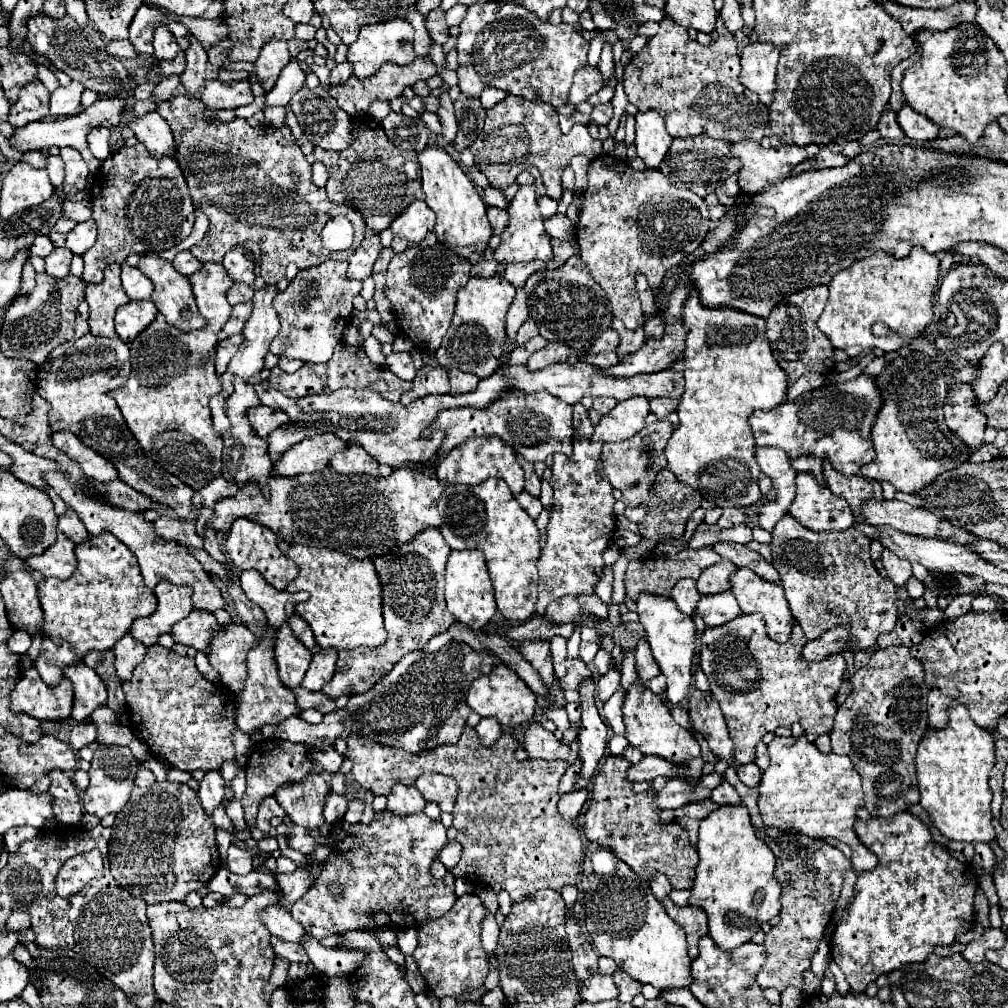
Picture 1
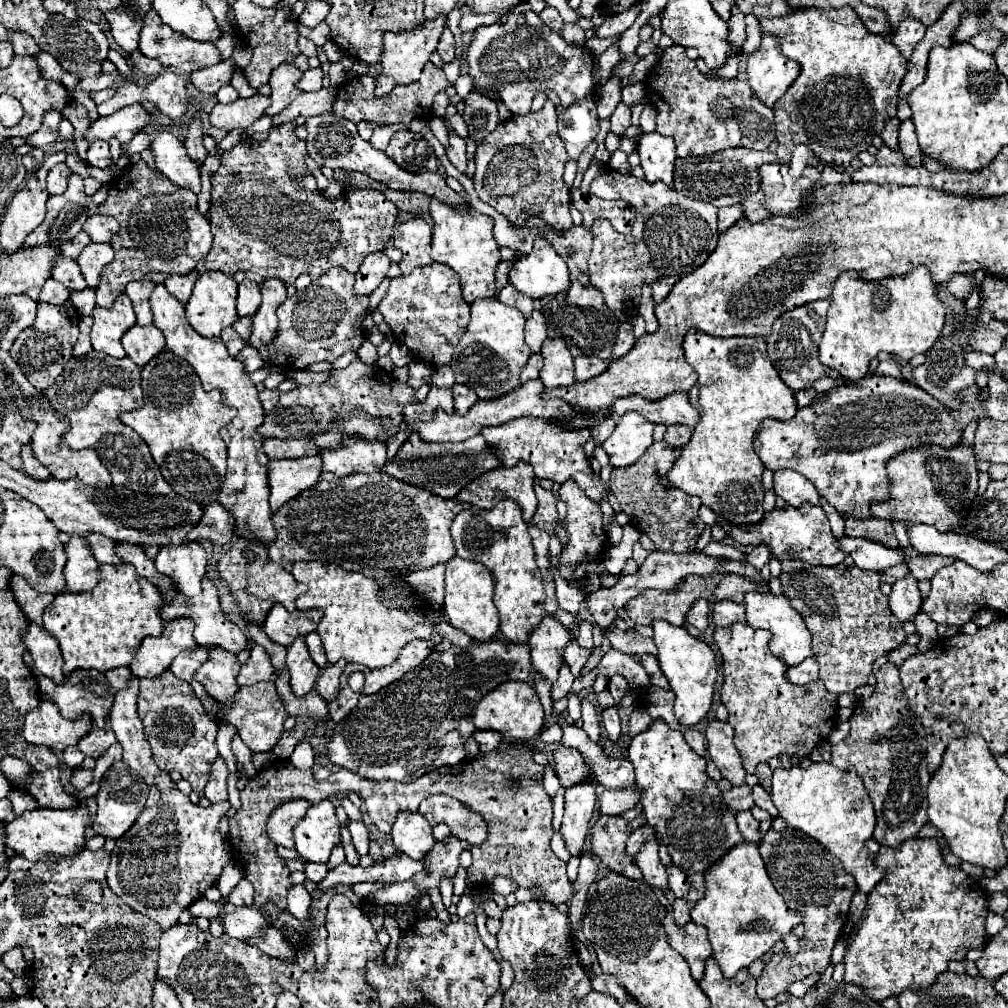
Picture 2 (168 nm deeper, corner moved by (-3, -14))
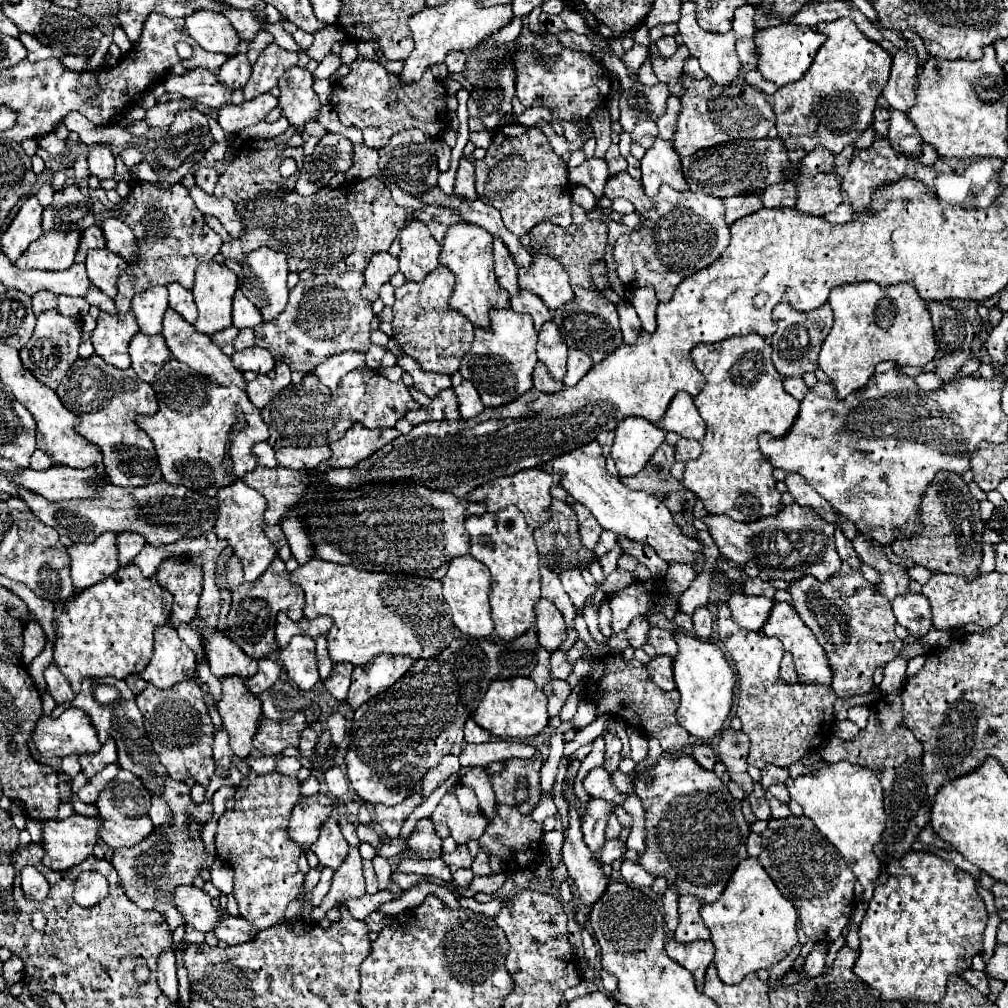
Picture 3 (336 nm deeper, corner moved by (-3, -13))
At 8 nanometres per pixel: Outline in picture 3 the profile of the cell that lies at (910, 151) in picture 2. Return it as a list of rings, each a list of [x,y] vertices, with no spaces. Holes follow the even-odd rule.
[[[890,107],[888,111],[890,111],[890,131],[888,131],[888,139],[890,139],[892,147],[902,153],[902,149],[900,149],[900,139],[902,139],[902,137],[908,137],[908,135],[916,135],[916,127],[912,125],[912,121],[908,119],[906,113],[896,111],[896,109],[892,109],[892,107]]]

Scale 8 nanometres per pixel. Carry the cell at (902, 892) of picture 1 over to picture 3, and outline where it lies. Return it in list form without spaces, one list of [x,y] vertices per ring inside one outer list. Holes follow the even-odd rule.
[[[910,851],[906,853],[900,861],[900,869],[892,869],[892,875],[890,879],[894,881],[886,881],[884,885],[876,885],[874,889],[874,897],[868,905],[868,911],[860,923],[860,957],[854,965],[854,973],[864,981],[868,983],[870,987],[878,989],[880,995],[884,997],[884,1001],[930,1001],[930,1003],[938,1003],[944,993],[946,993],[946,981],[952,973],[958,973],[962,975],[966,969],[970,969],[972,965],[972,957],[982,953],[982,935],[984,935],[984,929],[986,929],[986,921],[988,921],[988,911],[986,911],[986,905],[984,901],[980,899],[978,891],[976,891],[976,883],[974,883],[974,877],[962,869],[958,869],[954,863],[950,861],[944,861],[942,857],[934,855],[934,853],[920,853],[920,851]]]

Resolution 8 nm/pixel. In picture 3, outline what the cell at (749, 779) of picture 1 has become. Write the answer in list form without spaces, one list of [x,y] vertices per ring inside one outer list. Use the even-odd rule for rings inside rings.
[[[768,795],[766,799],[768,799],[768,803],[770,803],[772,817],[776,817],[776,819],[782,819],[782,817],[788,817],[788,815],[792,815],[792,811],[790,811],[790,807],[788,807],[786,803],[778,801],[778,799],[776,799],[776,797],[772,797],[772,795]]]

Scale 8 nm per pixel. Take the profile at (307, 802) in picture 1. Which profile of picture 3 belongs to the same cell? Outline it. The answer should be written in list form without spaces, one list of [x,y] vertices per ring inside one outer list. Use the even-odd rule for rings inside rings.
[[[328,819],[320,829],[320,839],[310,849],[316,853],[322,867],[330,867],[336,871],[344,863],[350,847],[342,837],[338,821]]]

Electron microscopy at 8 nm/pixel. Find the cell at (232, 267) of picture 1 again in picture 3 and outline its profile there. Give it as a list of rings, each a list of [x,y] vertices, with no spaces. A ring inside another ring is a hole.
[[[238,289],[234,295],[234,303],[232,303],[232,325],[236,329],[246,329],[246,327],[254,329],[260,323],[262,323],[260,311],[244,297],[242,289]]]

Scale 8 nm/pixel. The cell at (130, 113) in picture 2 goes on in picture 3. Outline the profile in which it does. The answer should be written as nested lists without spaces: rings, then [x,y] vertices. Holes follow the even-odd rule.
[[[182,97],[178,101],[168,101],[168,103],[156,103],[154,107],[150,107],[146,111],[146,123],[150,127],[168,127],[168,125],[172,125],[178,111],[194,109],[194,107],[196,107],[196,101],[186,99],[186,97]]]

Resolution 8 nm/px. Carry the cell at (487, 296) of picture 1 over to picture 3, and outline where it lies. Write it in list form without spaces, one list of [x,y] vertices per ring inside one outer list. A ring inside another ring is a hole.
[[[512,309],[492,311],[492,333],[484,333],[484,329],[476,329],[474,345],[470,353],[464,357],[460,365],[460,373],[464,379],[476,385],[484,407],[506,405],[534,387],[532,371],[534,365],[538,363],[536,341],[538,341],[538,333],[534,329],[532,317],[516,313]]]

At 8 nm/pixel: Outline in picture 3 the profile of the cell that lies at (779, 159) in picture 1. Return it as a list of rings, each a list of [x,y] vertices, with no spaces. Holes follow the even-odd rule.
[[[823,146],[806,154],[806,159],[800,163],[804,173],[792,177],[798,189],[798,211],[822,217],[842,203],[842,189],[834,166],[835,155]]]

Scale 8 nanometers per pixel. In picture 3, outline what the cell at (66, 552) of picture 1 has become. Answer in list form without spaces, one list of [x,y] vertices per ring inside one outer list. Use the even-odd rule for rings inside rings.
[[[102,533],[92,543],[76,543],[68,549],[72,559],[72,583],[76,591],[108,579],[120,567],[116,537],[116,533]]]

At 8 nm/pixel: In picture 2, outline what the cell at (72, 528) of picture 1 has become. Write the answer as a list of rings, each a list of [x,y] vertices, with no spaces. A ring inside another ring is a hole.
[[[88,534],[86,542],[92,550],[92,556],[100,562],[100,564],[120,564],[122,560],[114,554],[114,540],[100,536],[100,534]]]

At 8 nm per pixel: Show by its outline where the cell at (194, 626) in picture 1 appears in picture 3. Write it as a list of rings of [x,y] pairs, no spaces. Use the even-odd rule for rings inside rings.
[[[228,677],[222,681],[222,699],[220,699],[220,717],[222,725],[230,735],[230,747],[236,757],[246,759],[254,749],[252,737],[256,735],[262,719],[262,703],[254,697],[242,679]]]

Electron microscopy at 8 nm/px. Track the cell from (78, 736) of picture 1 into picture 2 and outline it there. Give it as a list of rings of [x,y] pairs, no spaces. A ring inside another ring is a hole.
[[[70,746],[68,750],[64,750],[64,762],[70,766],[70,768],[78,768],[84,760],[84,754],[76,748],[76,746]]]

